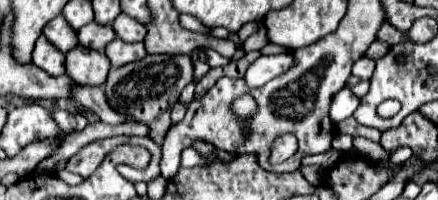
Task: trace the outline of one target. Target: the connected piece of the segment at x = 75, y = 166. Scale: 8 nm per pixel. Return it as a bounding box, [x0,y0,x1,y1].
[66,137,130,179]

